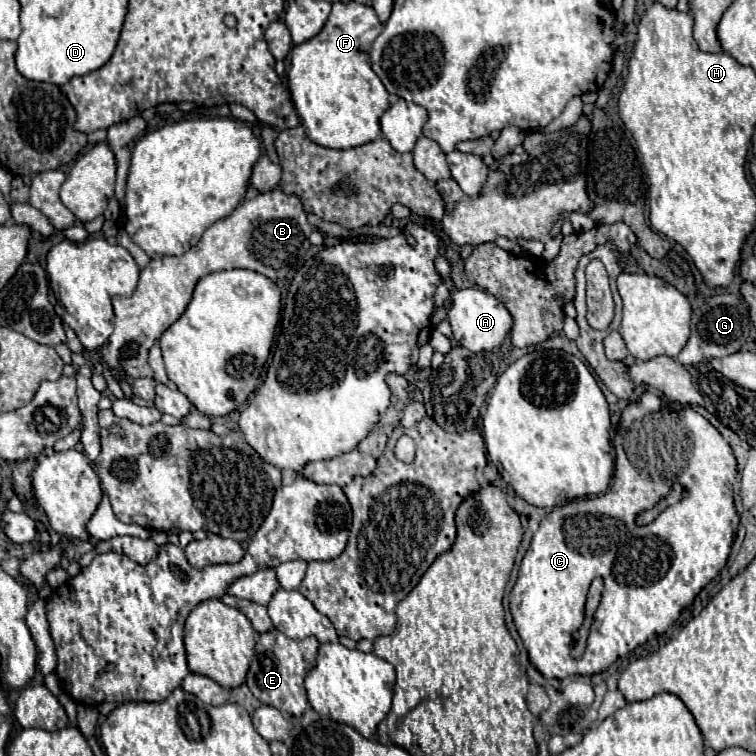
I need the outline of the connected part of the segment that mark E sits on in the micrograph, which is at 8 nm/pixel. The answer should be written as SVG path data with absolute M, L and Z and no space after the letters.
M276 629L262 633L256 641L256 657L250 665L246 685L254 693L254 697L260 699L264 705L272 705L282 713L300 717L304 713L304 709L308 707L304 677L314 667L316 653L318 653L316 637L306 637L302 641L294 641Z

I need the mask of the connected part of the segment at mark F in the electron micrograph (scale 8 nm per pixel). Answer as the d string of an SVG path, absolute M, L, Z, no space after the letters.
M334 3L332 13L324 25L324 29L312 37L310 41L296 45L290 53L290 69L288 69L288 89L292 93L292 101L296 113L302 119L302 125L308 129L308 137L330 149L352 149L364 143L374 141L380 131L380 117L390 107L390 95L384 89L378 75L372 71L368 51L372 41L380 35L384 25L372 7L360 3Z

